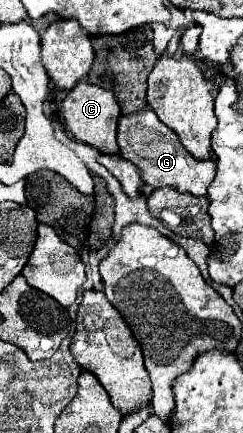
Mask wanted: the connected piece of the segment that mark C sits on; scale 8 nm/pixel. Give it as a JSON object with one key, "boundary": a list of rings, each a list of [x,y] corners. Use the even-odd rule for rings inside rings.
{"boundary":[[[81,80],[63,100],[61,114],[65,118],[67,130],[81,142],[91,144],[103,154],[119,154],[119,144],[117,144],[117,122],[121,116],[121,108],[117,104],[117,98],[113,92],[103,90],[95,84],[89,84],[87,80]]]}

